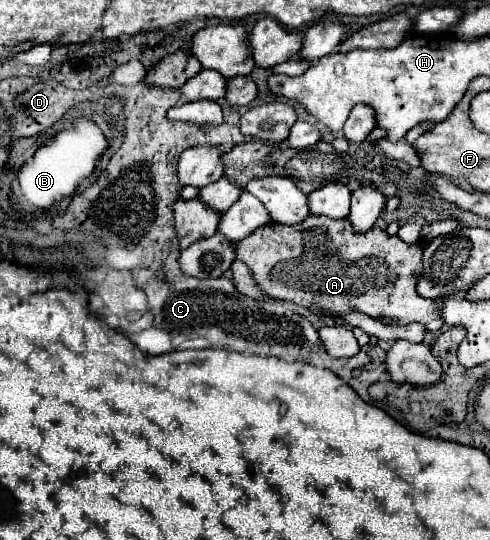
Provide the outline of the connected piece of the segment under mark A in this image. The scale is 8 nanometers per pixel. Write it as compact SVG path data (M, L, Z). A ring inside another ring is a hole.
M308 215L306 221L298 225L264 225L246 239L236 241L234 251L254 271L256 283L268 297L294 301L302 307L314 303L328 313L348 313L350 309L358 309L374 319L402 325L418 321L428 331L438 331L442 327L442 317L438 313L442 299L424 299L416 293L416 281L422 273L422 243L406 245L398 237L388 237L384 229L372 227L366 233L356 235L348 219Z

